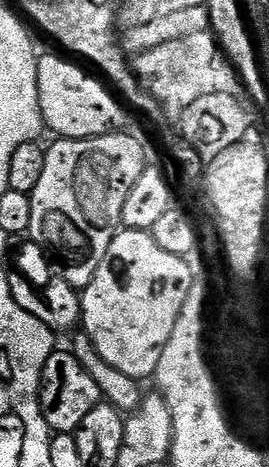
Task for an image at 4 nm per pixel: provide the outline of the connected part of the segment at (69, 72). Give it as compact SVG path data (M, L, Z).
M41 55L38 59L38 102L45 129L49 133L57 132L55 135L65 140L94 138L123 129L121 101L107 87L104 89L94 77L87 76L79 68L79 63L76 64L60 56Z

